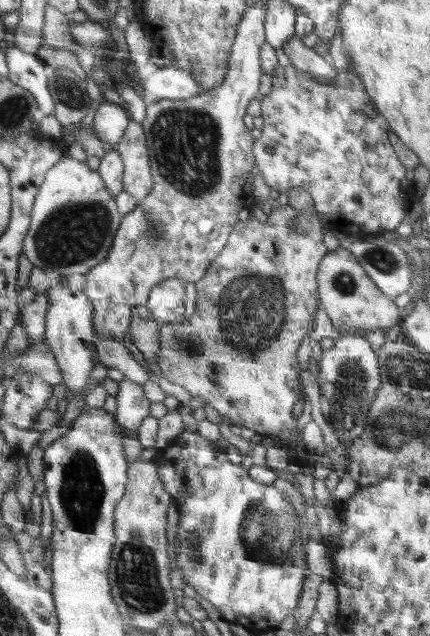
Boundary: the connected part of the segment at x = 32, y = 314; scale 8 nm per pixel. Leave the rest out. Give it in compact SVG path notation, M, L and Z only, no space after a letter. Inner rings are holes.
M40 294L34 303L23 304L21 317L25 331L33 344L47 343L47 317L50 311L49 295Z

